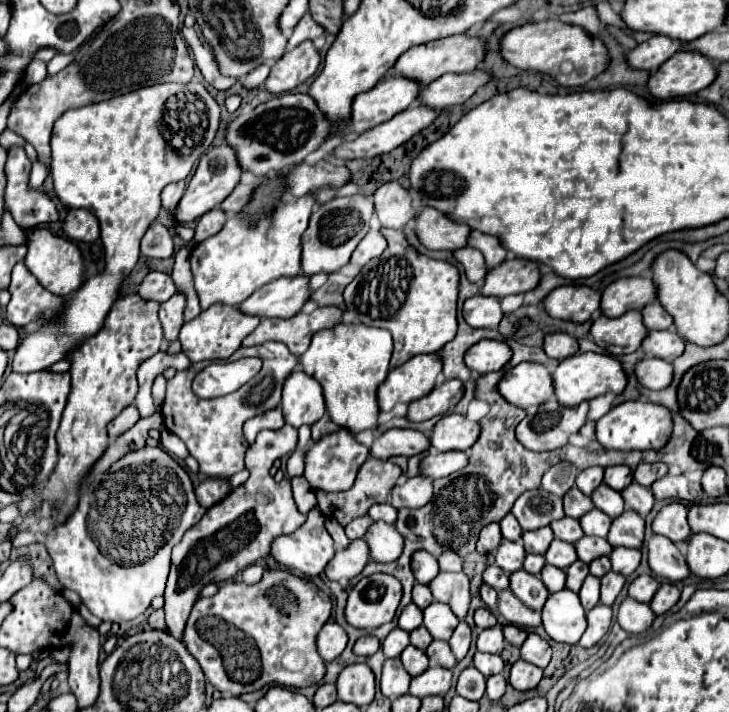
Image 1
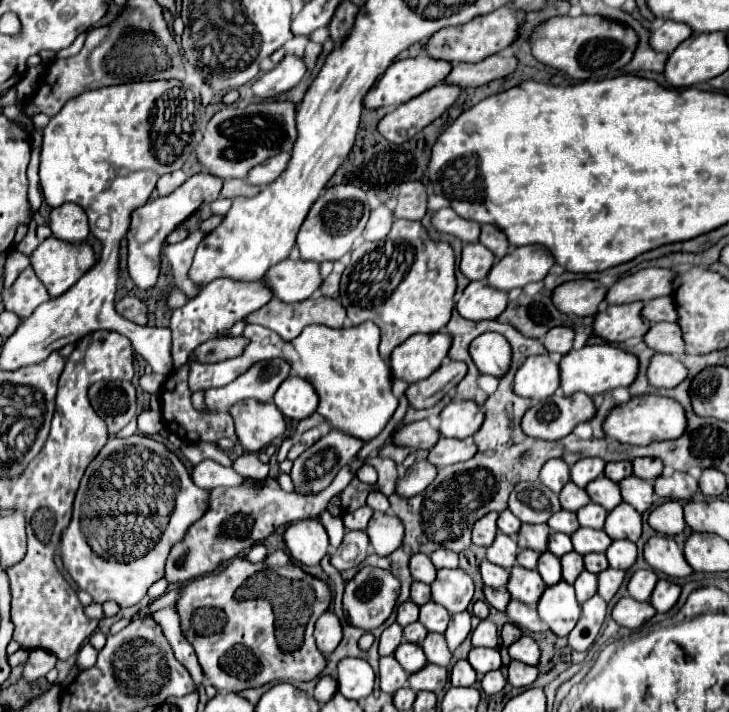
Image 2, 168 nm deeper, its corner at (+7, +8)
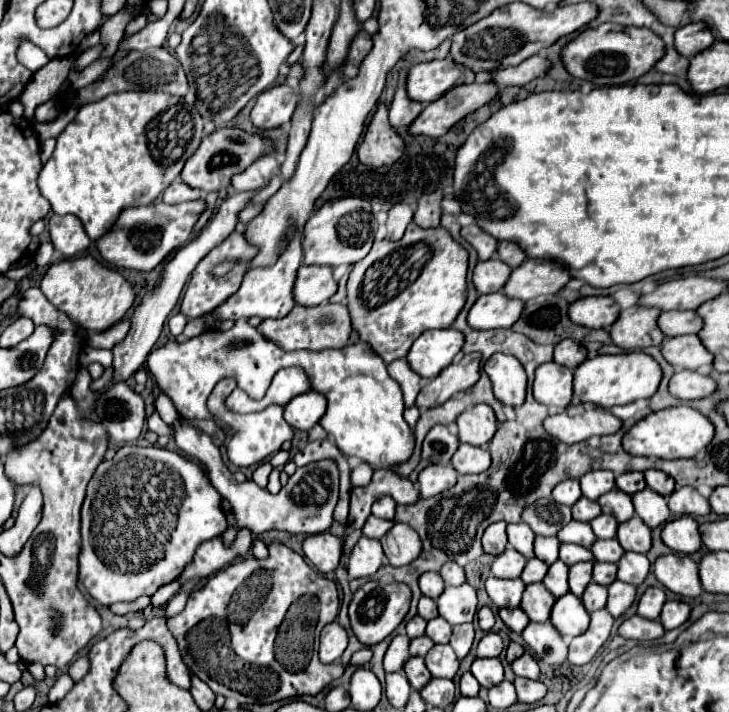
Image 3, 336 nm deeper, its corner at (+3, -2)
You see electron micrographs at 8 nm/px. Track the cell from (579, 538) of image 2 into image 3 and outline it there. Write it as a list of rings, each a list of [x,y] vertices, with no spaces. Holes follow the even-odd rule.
[[[616,538],[614,540],[596,540],[592,546],[592,552],[598,562],[618,562],[624,554],[624,548],[620,546],[620,542]]]

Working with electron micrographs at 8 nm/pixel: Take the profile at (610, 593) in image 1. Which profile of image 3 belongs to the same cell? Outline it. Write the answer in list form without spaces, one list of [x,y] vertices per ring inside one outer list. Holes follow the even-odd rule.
[[[616,580],[608,586],[608,606],[606,606],[606,610],[614,618],[618,618],[632,606],[634,598],[636,598],[636,586]]]

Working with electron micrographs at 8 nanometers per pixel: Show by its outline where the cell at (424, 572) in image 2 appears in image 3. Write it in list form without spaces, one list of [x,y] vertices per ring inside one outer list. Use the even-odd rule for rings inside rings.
[[[428,572],[420,576],[420,590],[428,598],[438,598],[444,592],[444,580],[438,572]]]

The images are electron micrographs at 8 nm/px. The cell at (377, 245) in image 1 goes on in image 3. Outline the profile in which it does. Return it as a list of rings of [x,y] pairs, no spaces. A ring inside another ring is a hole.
[[[400,202],[400,204],[392,206],[390,212],[388,212],[388,220],[386,220],[388,238],[390,240],[400,240],[404,236],[406,226],[412,222],[412,218],[414,218],[414,210],[408,204]]]

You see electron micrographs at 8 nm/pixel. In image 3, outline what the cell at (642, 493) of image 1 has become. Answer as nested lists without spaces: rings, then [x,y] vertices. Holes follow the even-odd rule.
[[[644,488],[640,494],[632,496],[636,514],[650,526],[658,528],[670,518],[670,508],[668,508],[668,498],[654,492],[652,488]]]

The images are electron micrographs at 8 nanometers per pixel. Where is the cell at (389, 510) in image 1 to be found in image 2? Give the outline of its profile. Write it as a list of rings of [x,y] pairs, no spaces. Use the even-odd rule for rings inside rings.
[[[370,492],[366,504],[368,504],[370,508],[374,508],[374,510],[390,512],[390,502],[388,502],[388,498],[386,498],[384,494],[380,494],[380,492]]]

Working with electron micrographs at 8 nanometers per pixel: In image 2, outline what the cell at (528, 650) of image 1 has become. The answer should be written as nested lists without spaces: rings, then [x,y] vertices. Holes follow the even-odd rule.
[[[530,636],[518,638],[508,650],[510,650],[512,660],[520,660],[520,662],[530,664],[530,666],[536,666],[540,660],[540,648],[534,642],[534,638],[530,638]]]

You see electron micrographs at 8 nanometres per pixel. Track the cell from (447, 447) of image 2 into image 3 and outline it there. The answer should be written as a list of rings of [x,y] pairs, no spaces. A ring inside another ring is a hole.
[[[462,444],[454,458],[452,458],[452,466],[460,472],[460,474],[476,474],[476,472],[484,472],[488,470],[492,464],[490,452],[486,448],[478,448],[478,446],[470,446],[470,444]]]

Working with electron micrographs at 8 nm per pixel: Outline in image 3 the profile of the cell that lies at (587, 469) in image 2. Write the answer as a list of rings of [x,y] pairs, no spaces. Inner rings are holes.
[[[590,470],[590,472],[586,472],[580,478],[580,486],[582,486],[582,494],[588,500],[598,500],[602,494],[616,488],[614,474],[610,470]]]

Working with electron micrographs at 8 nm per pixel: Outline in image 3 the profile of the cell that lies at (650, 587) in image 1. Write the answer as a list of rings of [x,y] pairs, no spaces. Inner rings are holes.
[[[648,588],[638,602],[638,616],[648,620],[658,620],[662,606],[666,602],[666,594],[660,588]]]

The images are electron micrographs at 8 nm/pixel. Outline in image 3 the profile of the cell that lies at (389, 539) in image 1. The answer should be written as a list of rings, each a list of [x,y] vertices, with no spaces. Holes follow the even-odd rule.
[[[396,524],[380,542],[384,546],[388,564],[392,566],[406,566],[422,552],[420,536],[408,524]]]

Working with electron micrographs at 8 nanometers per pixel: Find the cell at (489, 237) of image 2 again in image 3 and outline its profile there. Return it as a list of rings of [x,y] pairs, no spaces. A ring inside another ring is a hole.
[[[500,242],[498,252],[496,252],[496,258],[500,258],[502,262],[506,262],[510,268],[518,268],[526,260],[526,254],[514,242]]]

